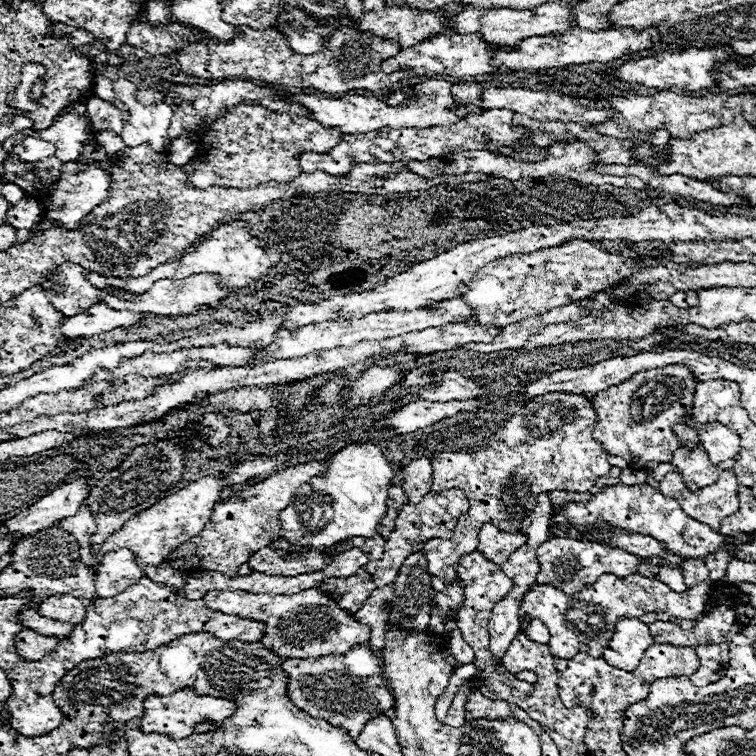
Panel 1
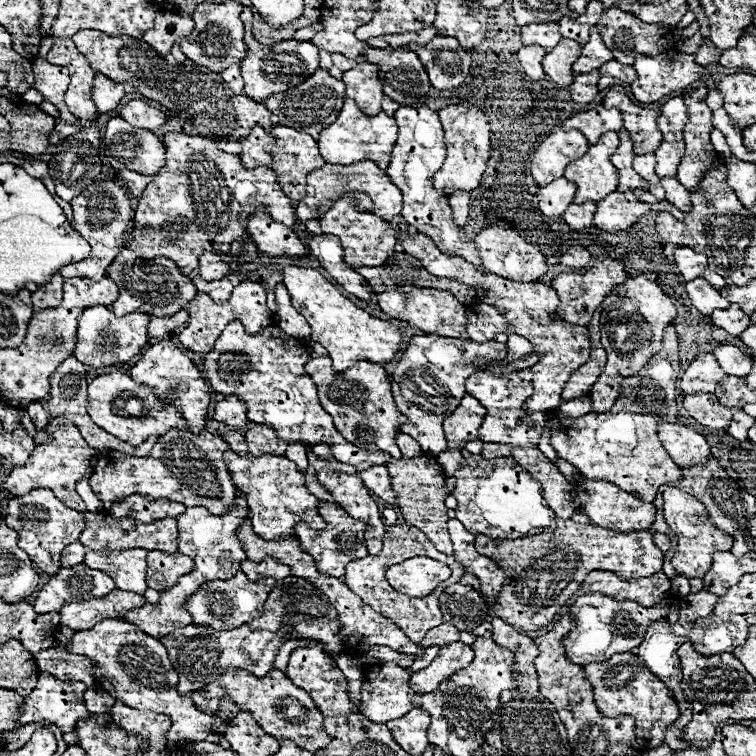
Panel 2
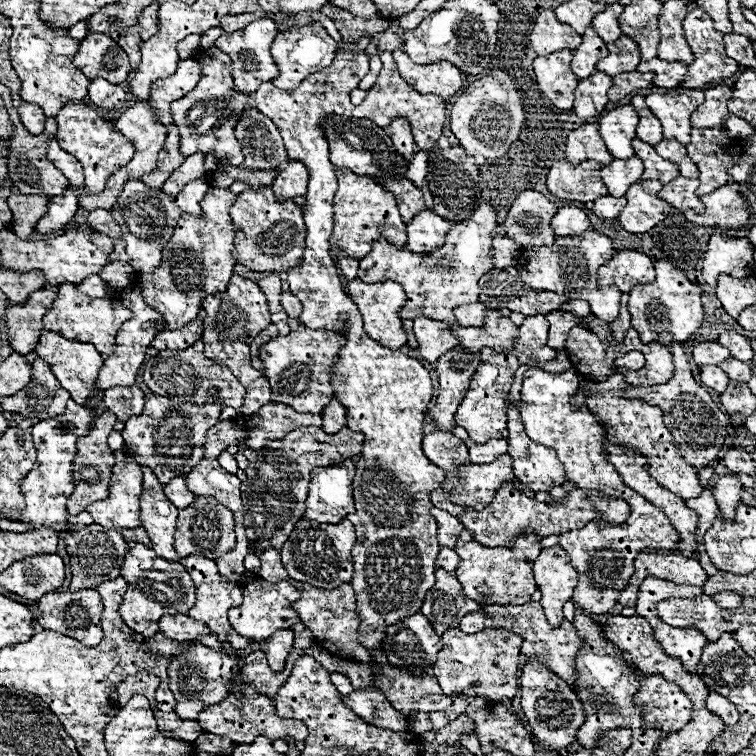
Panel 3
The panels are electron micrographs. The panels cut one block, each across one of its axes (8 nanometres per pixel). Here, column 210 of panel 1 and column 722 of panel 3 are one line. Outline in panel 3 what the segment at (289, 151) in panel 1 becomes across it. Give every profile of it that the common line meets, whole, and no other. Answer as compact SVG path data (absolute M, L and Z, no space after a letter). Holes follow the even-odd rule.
M692 128L692 142L686 144L688 156L696 162L700 170L698 196L706 196L716 188L734 184L728 170L733 166L732 138L720 128Z

